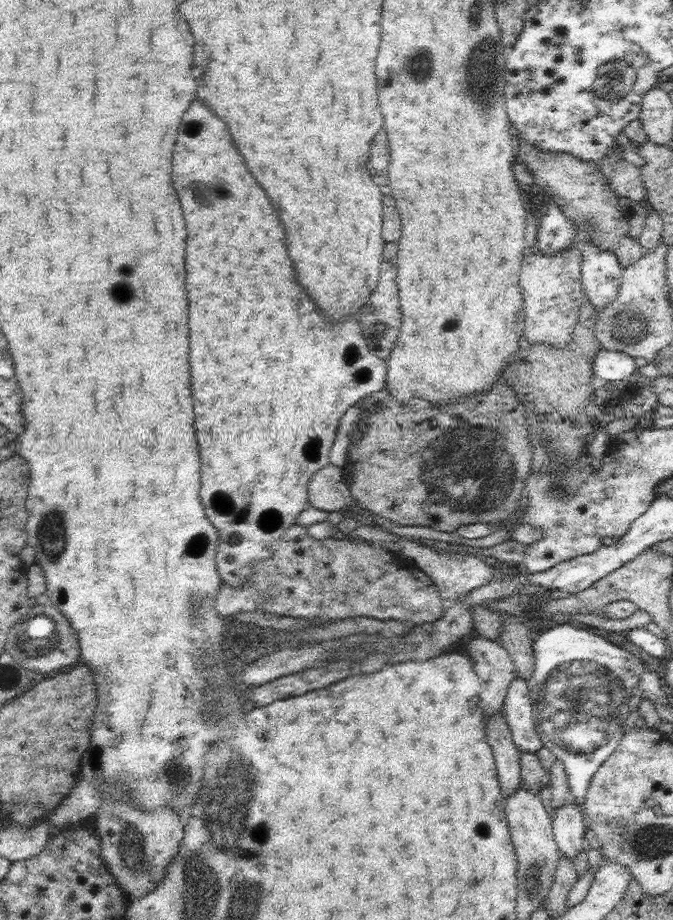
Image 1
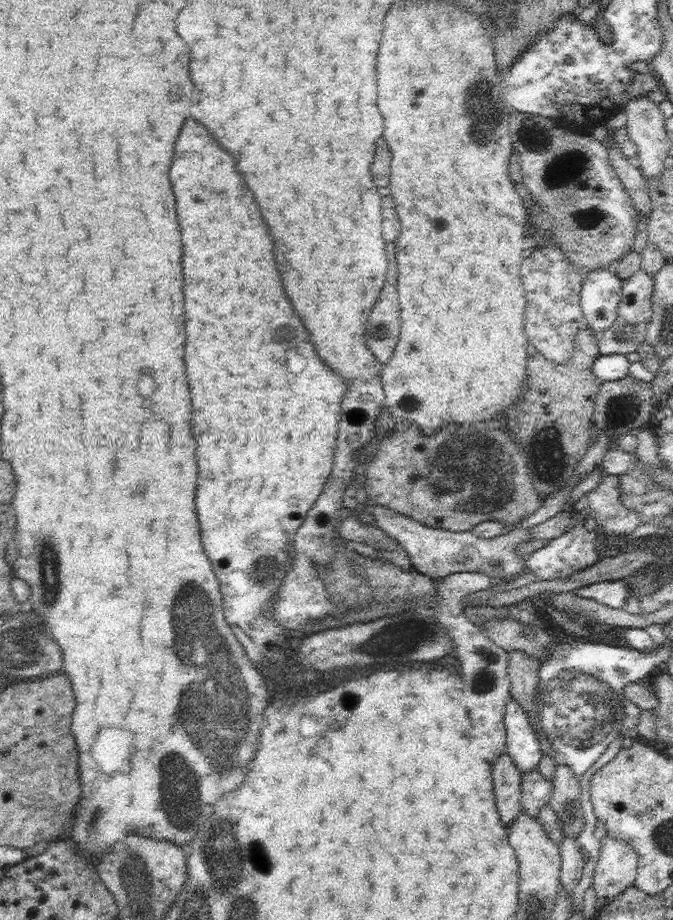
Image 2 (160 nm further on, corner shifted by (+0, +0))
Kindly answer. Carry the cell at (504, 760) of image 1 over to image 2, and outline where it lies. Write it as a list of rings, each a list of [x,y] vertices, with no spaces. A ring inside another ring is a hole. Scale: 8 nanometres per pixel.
[[[508,752],[502,753],[493,764],[492,780],[493,791],[496,794],[496,806],[504,827],[512,825],[516,820],[521,806],[521,772],[516,768]]]

